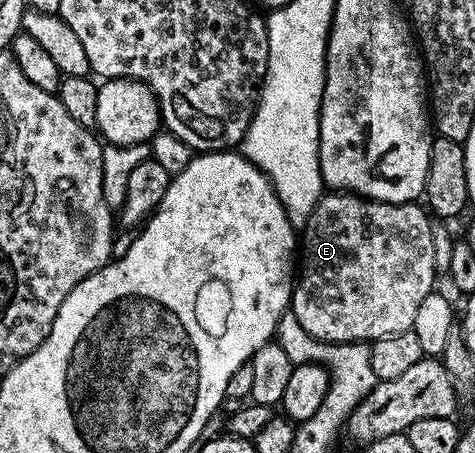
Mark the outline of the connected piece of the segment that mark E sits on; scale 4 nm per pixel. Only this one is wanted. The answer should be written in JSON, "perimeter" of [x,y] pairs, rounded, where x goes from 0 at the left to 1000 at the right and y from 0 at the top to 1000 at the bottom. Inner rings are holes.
{"perimeter":[[[695,422],[672,439],[657,475],[648,483],[644,503],[632,514],[632,567],[636,558],[636,587],[625,587],[623,618],[615,629],[615,653],[608,680],[623,695],[632,722],[648,731],[669,753],[758,753],[777,757],[792,748],[808,748],[817,740],[842,740],[869,728],[876,713],[876,687],[884,687],[884,669],[903,647],[916,645],[918,605],[914,600],[914,556],[909,554],[909,519],[916,499],[903,468],[880,448],[808,448],[806,444],[775,444],[768,435],[758,435],[726,422]]]}

